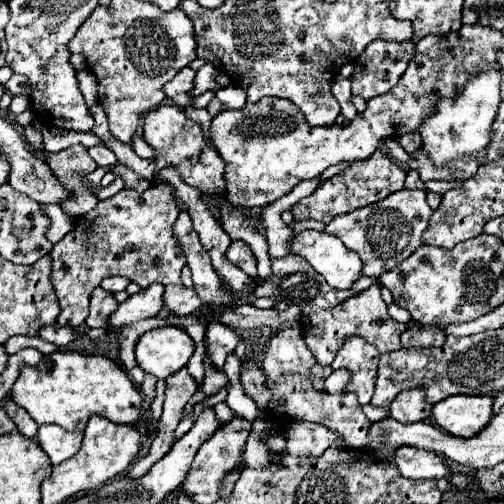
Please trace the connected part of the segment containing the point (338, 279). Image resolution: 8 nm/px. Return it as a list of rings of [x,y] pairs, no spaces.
[[[301,231],[289,241],[291,253],[309,261],[333,289],[351,289],[361,277],[361,259],[325,231]]]

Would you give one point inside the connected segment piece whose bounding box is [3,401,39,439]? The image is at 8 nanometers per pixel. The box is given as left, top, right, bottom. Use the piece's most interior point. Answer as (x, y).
(27, 427)

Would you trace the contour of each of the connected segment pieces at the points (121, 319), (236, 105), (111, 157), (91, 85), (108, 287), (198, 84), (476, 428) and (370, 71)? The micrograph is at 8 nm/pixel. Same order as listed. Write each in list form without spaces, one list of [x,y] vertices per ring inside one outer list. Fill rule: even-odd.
[[[155,283],[155,285],[149,285],[147,289],[141,289],[139,293],[131,295],[109,317],[109,329],[111,327],[117,329],[117,327],[123,327],[123,325],[131,325],[135,321],[155,317],[163,307],[163,291],[165,291],[165,287],[161,283]]]
[[[229,85],[229,87],[221,87],[217,93],[217,99],[227,105],[229,109],[241,109],[245,103],[247,103],[247,97],[245,97],[245,91],[237,89],[237,85]]]
[[[91,147],[89,155],[97,161],[99,167],[107,167],[107,165],[115,163],[115,153],[109,151],[109,149],[105,149],[105,147]]]
[[[89,69],[79,71],[77,79],[79,79],[79,89],[85,97],[85,103],[91,107],[93,103],[97,103],[97,79]]]
[[[109,277],[109,279],[103,279],[101,287],[103,287],[105,291],[109,291],[109,293],[117,293],[117,291],[127,289],[129,283],[131,283],[131,281],[129,281],[127,277]]]
[[[205,63],[205,65],[197,71],[193,93],[195,93],[195,95],[201,95],[201,93],[205,93],[205,91],[217,91],[217,89],[219,89],[219,85],[217,85],[217,81],[215,81],[217,73],[219,73],[219,71],[217,71],[211,63]]]
[[[453,395],[433,405],[433,421],[451,435],[475,437],[493,419],[493,397]]]
[[[415,39],[409,41],[373,41],[363,53],[361,57],[357,57],[355,61],[355,71],[351,75],[351,85],[353,85],[353,95],[363,97],[365,101],[387,93],[389,89],[393,89],[397,85],[397,81],[401,79],[401,75],[405,73],[411,57],[415,53]]]

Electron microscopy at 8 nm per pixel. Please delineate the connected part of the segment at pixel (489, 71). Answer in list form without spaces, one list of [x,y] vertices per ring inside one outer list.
[[[481,65],[481,71],[469,79],[469,83],[465,85],[463,93],[457,95],[455,99],[441,99],[437,105],[437,113],[431,115],[423,127],[419,129],[421,137],[423,137],[423,149],[427,151],[427,155],[433,159],[433,163],[437,165],[445,165],[445,163],[453,163],[469,153],[481,151],[489,145],[489,137],[491,137],[491,123],[497,115],[497,107],[501,103],[501,67],[499,65]]]

